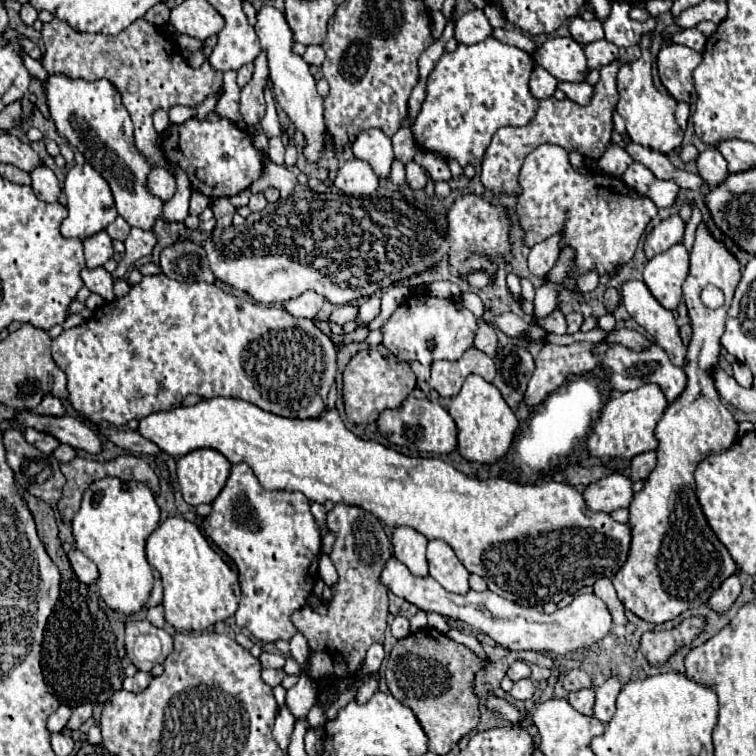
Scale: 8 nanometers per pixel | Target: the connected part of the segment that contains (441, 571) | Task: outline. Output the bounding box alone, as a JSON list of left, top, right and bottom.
[426,539,469,593]

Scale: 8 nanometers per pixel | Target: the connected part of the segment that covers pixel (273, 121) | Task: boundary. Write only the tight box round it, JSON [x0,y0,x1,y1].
[260,86,281,138]

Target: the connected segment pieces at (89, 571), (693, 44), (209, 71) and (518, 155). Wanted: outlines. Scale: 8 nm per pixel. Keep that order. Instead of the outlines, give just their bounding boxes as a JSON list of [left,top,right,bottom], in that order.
[[69,551,99,585],[673,27,703,51],[41,17,223,167],[481,61,623,193]]

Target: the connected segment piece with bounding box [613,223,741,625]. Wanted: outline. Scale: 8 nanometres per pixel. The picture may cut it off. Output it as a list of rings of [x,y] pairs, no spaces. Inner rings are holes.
[[[701,223],[691,251],[691,269],[683,283],[683,301],[693,327],[691,343],[687,347],[687,363],[683,365],[687,385],[685,391],[667,405],[661,421],[655,427],[655,437],[659,441],[657,467],[649,473],[643,489],[629,505],[631,553],[625,565],[613,577],[617,597],[625,609],[653,625],[673,621],[681,613],[705,605],[711,599],[711,593],[715,593],[715,589],[719,589],[727,577],[737,573],[737,565],[729,551],[703,517],[695,497],[693,471],[709,451],[725,451],[737,441],[737,421],[721,403],[713,373],[719,367],[719,341],[725,331],[727,309],[739,279],[739,261],[719,241],[715,241]],[[707,285],[715,285],[723,291],[723,307],[709,309],[701,303],[701,291]]]

